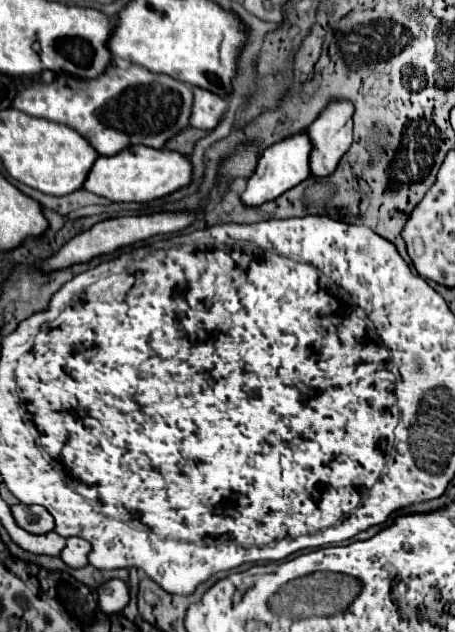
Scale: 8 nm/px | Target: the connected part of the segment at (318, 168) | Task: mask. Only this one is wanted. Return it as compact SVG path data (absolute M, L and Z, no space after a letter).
M330 102L308 128L312 142L310 176L326 178L336 170L340 158L352 144L352 114L354 106L350 102Z

